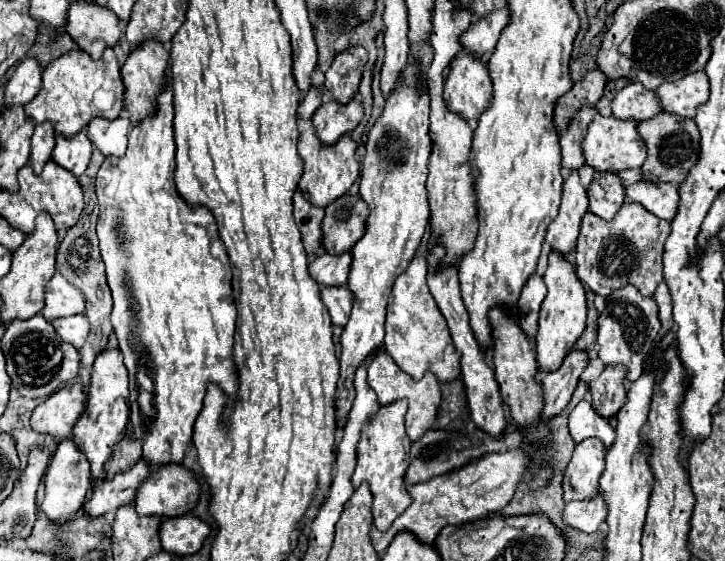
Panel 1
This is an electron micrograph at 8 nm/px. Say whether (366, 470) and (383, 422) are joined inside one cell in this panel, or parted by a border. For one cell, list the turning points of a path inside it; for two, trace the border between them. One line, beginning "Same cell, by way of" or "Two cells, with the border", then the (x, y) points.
Same cell, by way of (375, 458)

